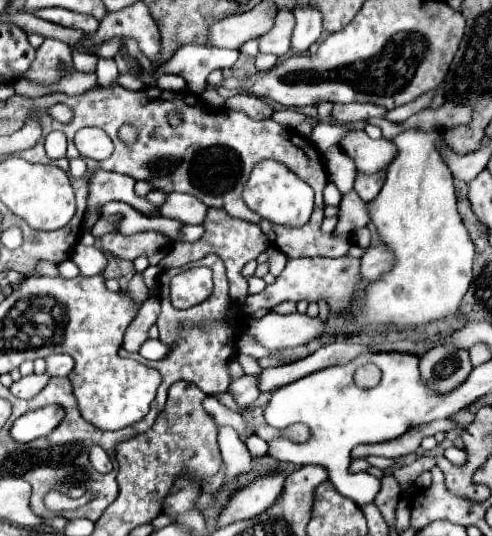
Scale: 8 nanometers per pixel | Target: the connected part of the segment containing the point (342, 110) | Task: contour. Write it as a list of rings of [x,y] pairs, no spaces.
[[[333,104],[331,120],[339,124],[351,124],[357,120],[367,120],[371,116],[383,116],[387,110],[369,104]]]

